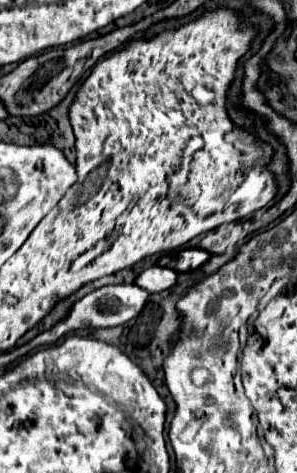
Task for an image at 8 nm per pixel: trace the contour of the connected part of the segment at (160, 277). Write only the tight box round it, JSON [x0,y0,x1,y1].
[135,266,177,292]

